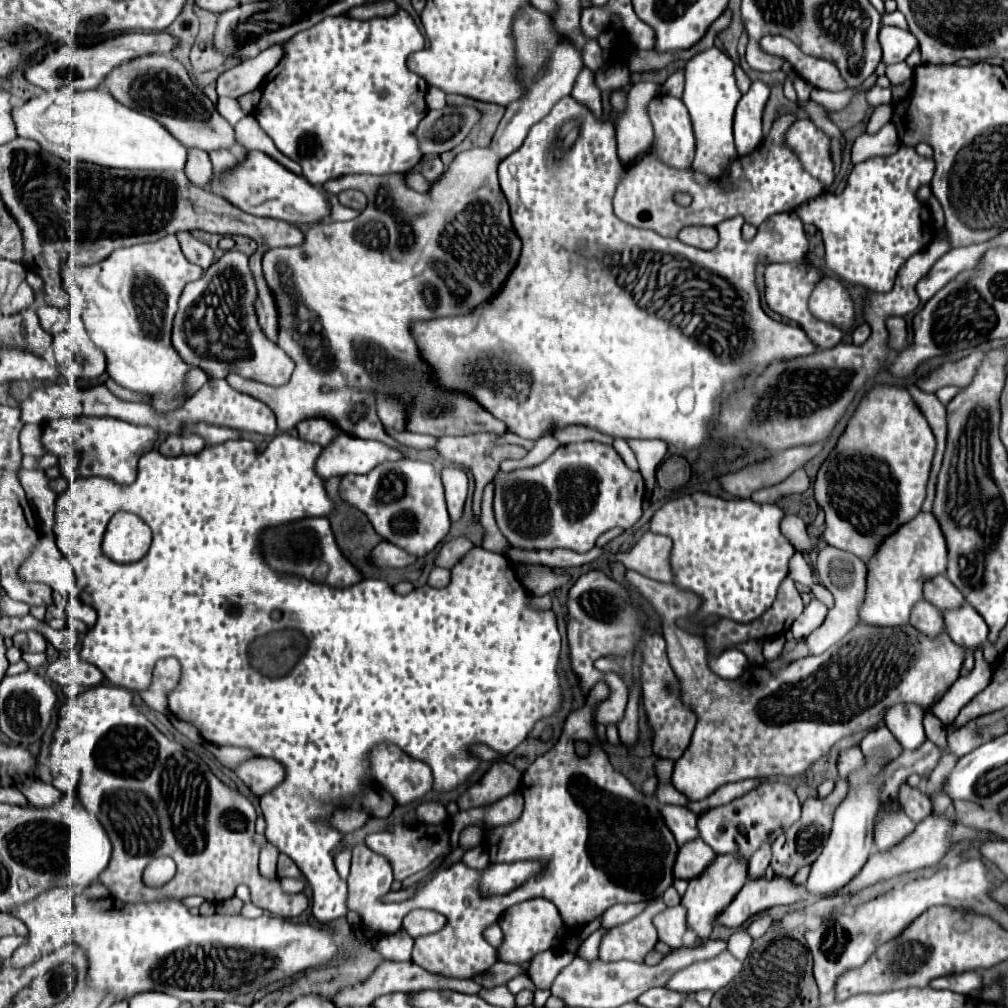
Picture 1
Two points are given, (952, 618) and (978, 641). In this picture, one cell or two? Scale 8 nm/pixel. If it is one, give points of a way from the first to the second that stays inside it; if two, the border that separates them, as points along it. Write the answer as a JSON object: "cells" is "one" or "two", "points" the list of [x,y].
{"cells":"one","points":[[964,632]]}

